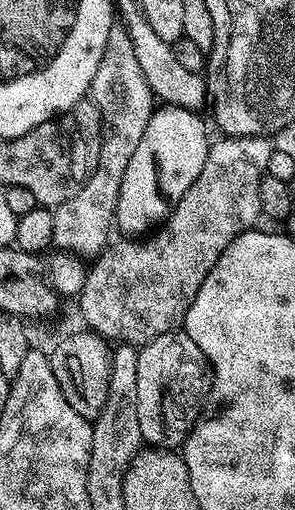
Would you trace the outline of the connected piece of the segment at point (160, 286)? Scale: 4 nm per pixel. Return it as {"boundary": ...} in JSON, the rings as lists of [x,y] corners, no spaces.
{"boundary":[[[219,137],[207,149],[205,165],[201,173],[197,173],[197,181],[185,189],[185,197],[175,203],[175,207],[167,214],[166,219],[150,233],[140,239],[124,239],[104,248],[96,256],[95,265],[88,268],[86,281],[81,294],[77,297],[84,323],[94,333],[108,341],[124,343],[135,347],[143,346],[157,337],[170,331],[178,331],[183,326],[189,313],[189,305],[193,305],[193,297],[197,297],[197,289],[201,289],[201,281],[209,277],[209,269],[217,265],[217,257],[225,253],[225,249],[241,233],[252,230],[261,219],[261,181],[267,174],[269,157],[273,150],[270,138],[233,139]]]}

